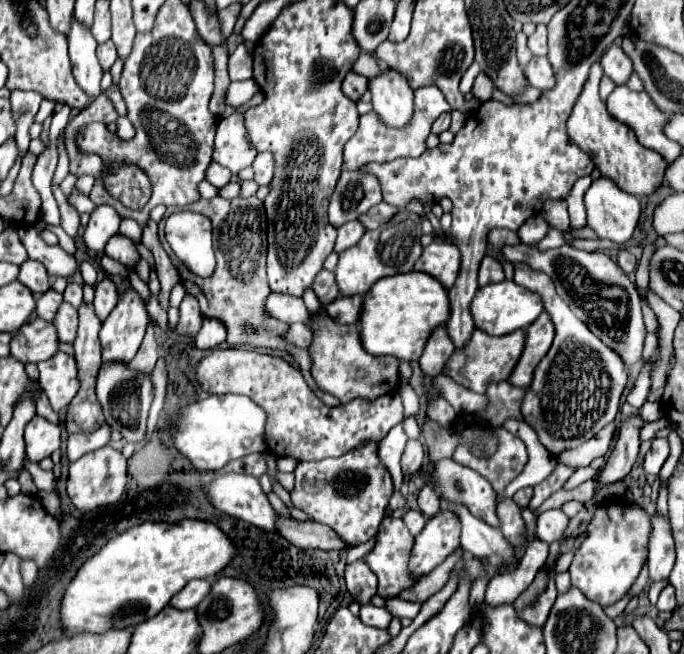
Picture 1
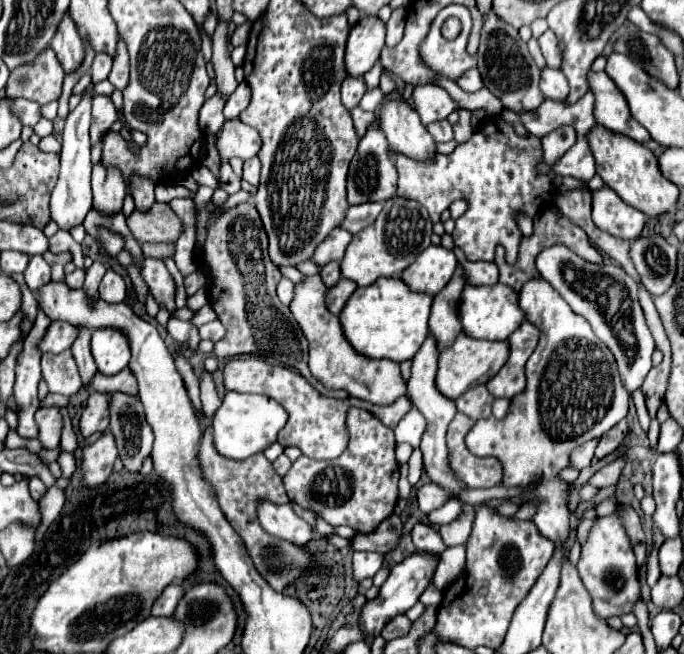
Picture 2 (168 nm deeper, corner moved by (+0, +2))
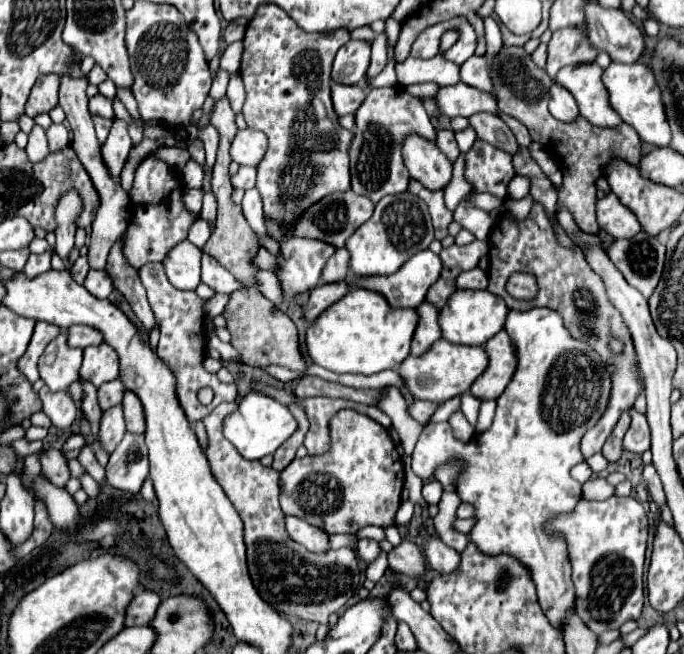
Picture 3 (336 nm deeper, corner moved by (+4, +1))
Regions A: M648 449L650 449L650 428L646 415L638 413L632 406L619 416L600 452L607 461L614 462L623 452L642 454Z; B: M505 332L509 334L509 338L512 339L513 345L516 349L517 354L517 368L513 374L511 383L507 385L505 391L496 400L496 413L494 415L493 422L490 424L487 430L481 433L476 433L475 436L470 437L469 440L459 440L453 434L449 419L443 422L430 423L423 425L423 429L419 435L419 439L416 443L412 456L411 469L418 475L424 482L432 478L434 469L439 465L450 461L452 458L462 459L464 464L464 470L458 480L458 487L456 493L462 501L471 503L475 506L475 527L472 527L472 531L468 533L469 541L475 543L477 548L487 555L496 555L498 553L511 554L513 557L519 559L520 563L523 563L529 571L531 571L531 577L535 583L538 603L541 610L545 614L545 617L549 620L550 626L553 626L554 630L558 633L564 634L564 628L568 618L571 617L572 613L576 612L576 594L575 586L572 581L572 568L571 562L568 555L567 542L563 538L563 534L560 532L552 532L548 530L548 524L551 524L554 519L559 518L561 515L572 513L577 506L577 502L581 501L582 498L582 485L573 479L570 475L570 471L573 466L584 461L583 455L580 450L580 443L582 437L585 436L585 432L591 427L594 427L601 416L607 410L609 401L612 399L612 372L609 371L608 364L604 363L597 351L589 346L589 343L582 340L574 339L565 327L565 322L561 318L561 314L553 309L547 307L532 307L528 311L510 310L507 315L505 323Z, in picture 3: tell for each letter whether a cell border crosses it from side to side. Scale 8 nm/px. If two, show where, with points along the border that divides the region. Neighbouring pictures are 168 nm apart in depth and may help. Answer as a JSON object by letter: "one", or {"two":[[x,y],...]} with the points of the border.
{"A":{"two":[[628,411],[631,420],[621,442],[623,451]]},"B":"one"}

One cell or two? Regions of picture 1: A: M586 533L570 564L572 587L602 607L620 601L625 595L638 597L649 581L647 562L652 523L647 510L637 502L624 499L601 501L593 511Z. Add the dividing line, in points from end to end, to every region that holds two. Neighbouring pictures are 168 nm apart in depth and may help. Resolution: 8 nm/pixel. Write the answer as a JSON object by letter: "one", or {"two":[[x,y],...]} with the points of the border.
{"A":{"two":[[646,562],[628,589],[628,594]]}}

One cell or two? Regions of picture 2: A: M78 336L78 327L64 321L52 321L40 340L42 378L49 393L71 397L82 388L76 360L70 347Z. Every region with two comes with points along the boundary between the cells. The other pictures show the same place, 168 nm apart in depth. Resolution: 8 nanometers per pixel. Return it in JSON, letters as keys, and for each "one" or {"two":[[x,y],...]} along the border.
{"A":{"two":[[69,349],[64,349],[58,353],[42,353]]}}

